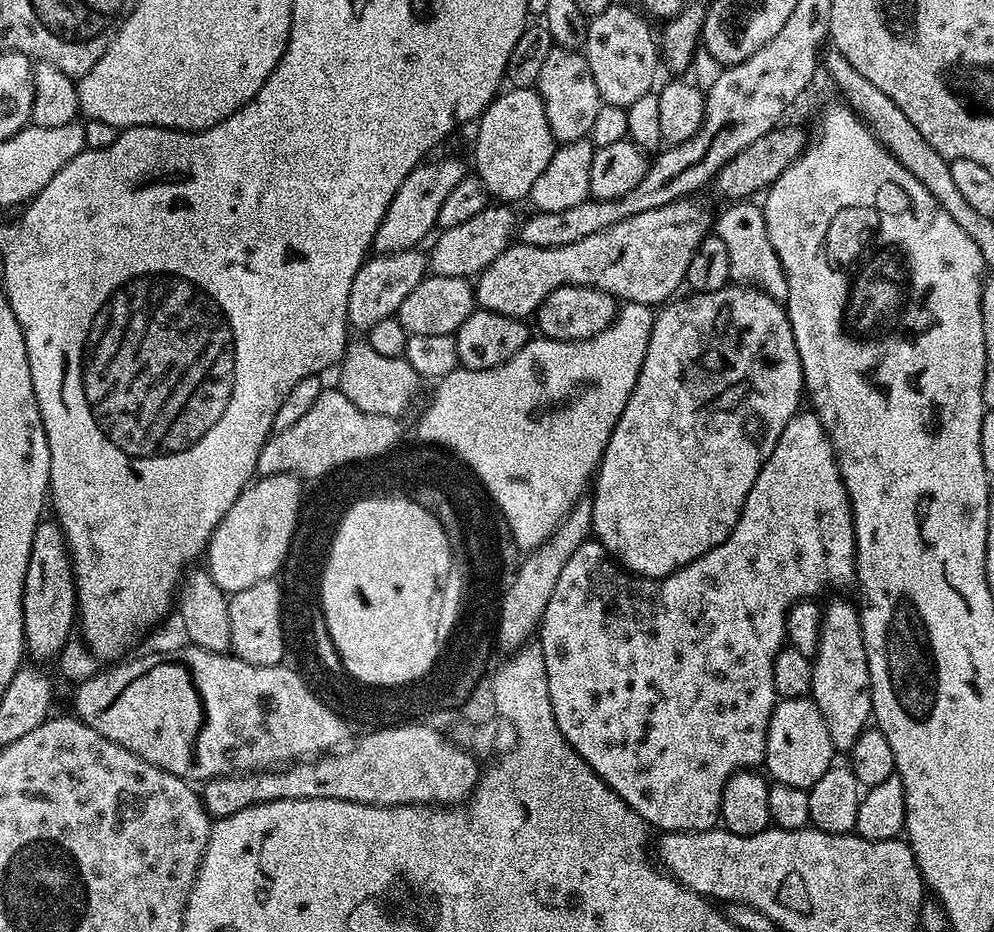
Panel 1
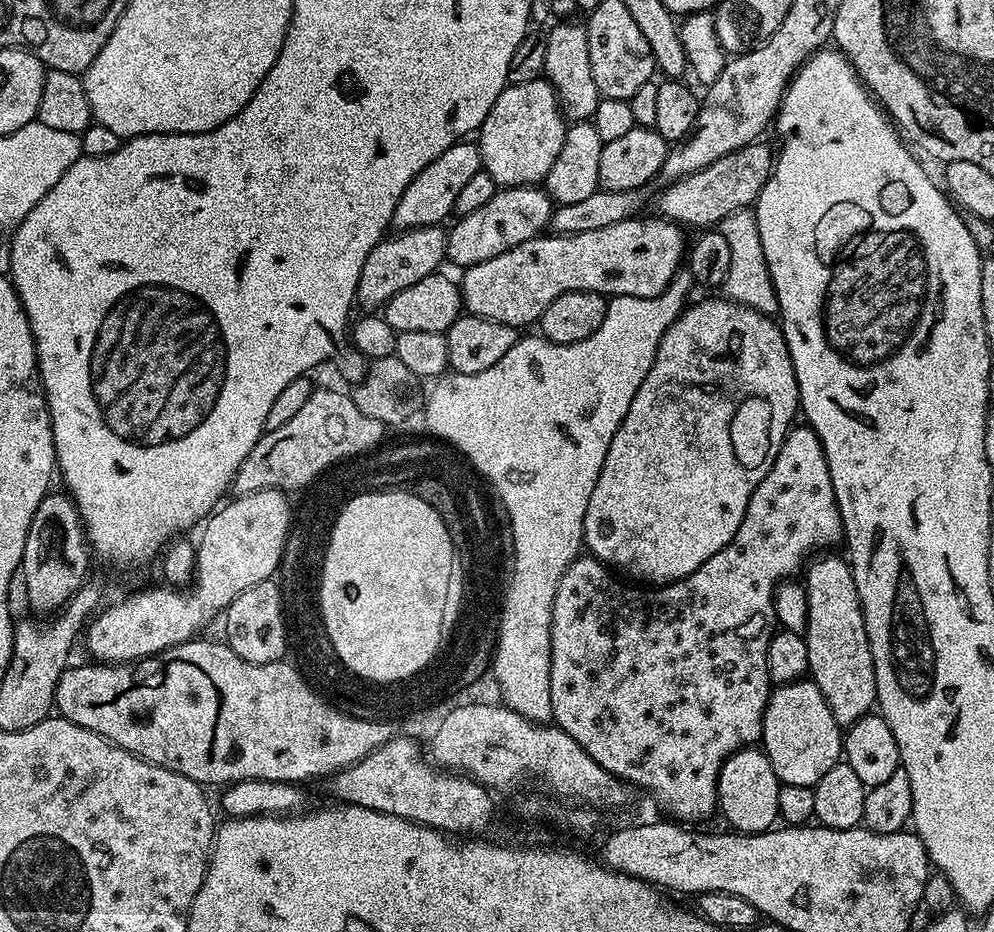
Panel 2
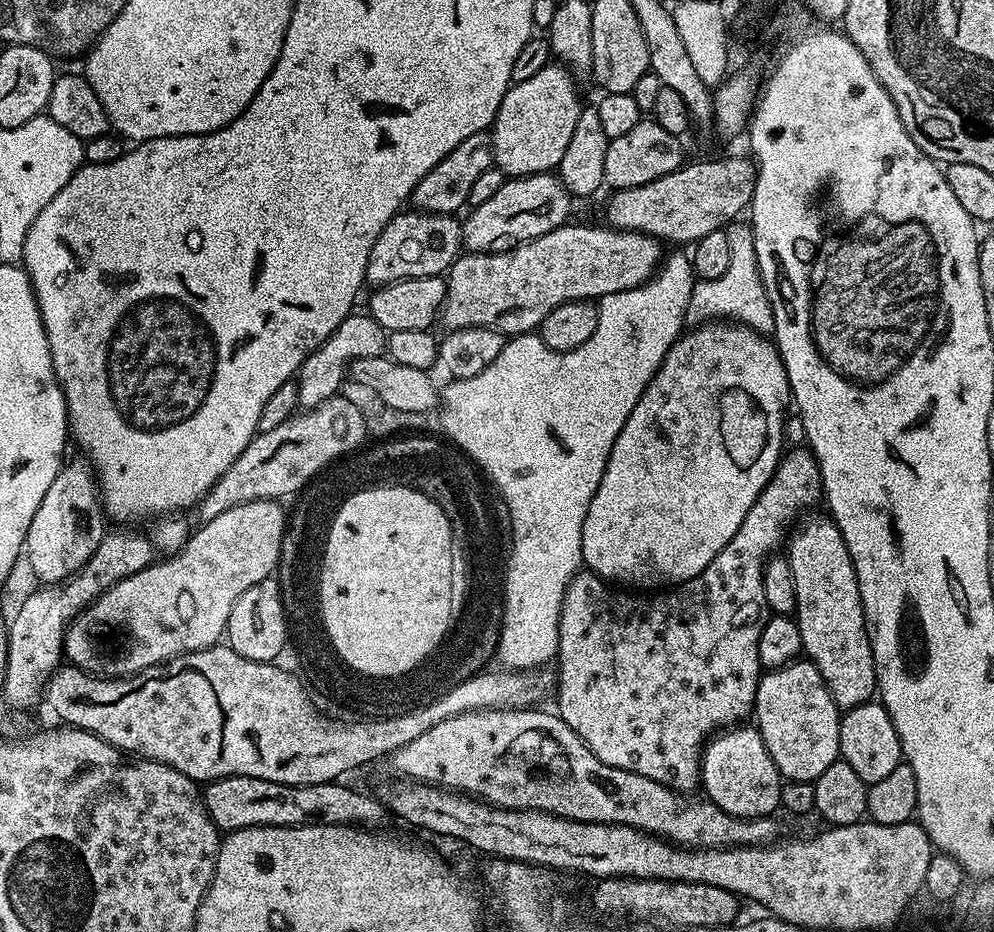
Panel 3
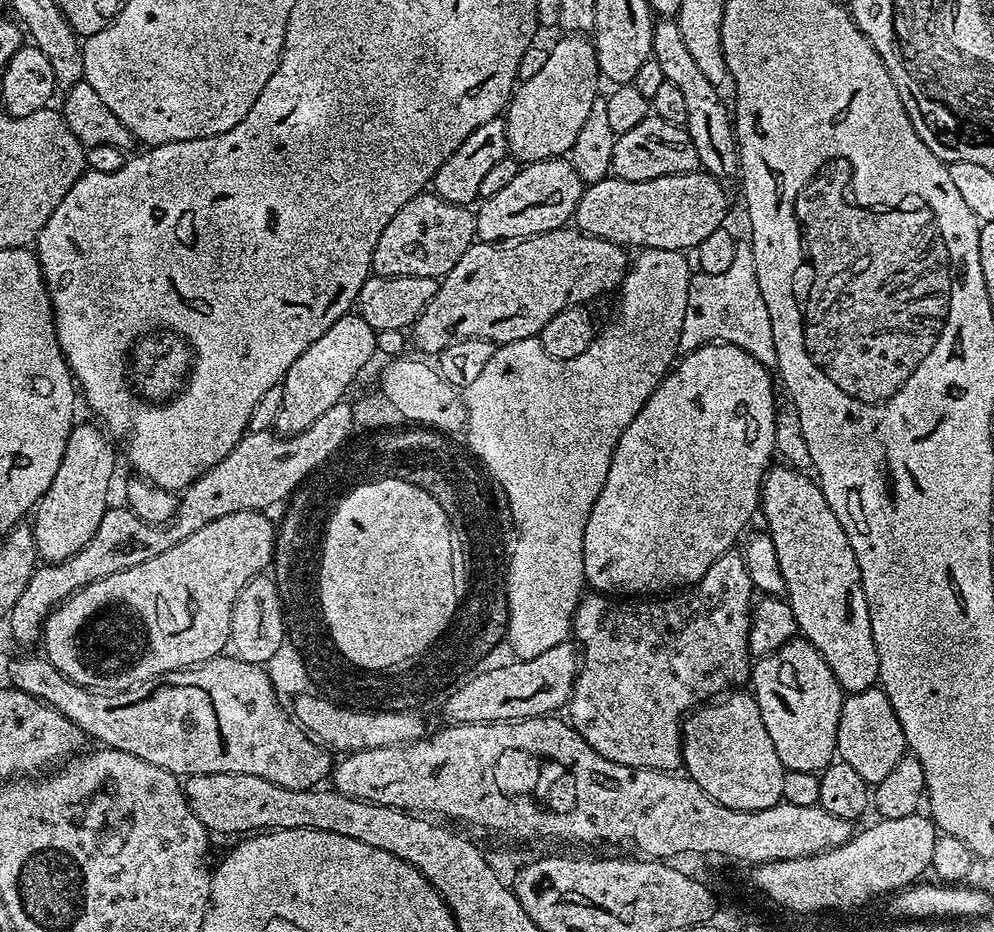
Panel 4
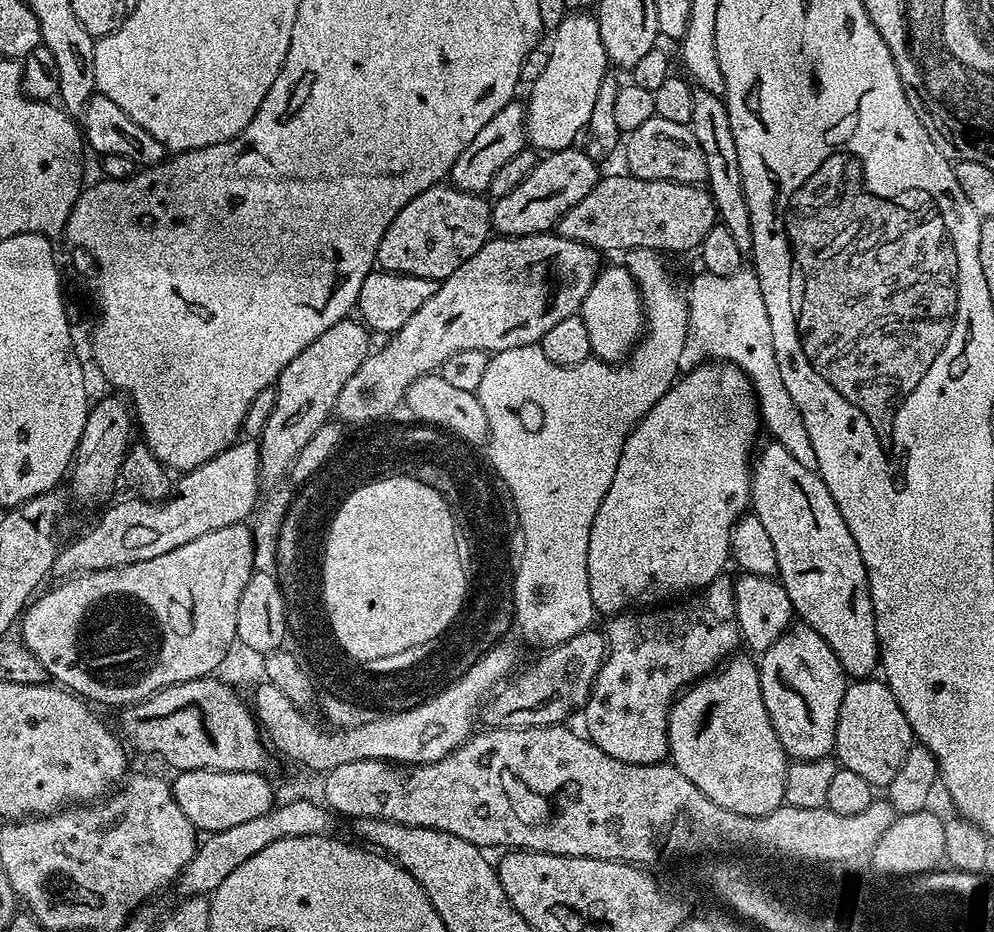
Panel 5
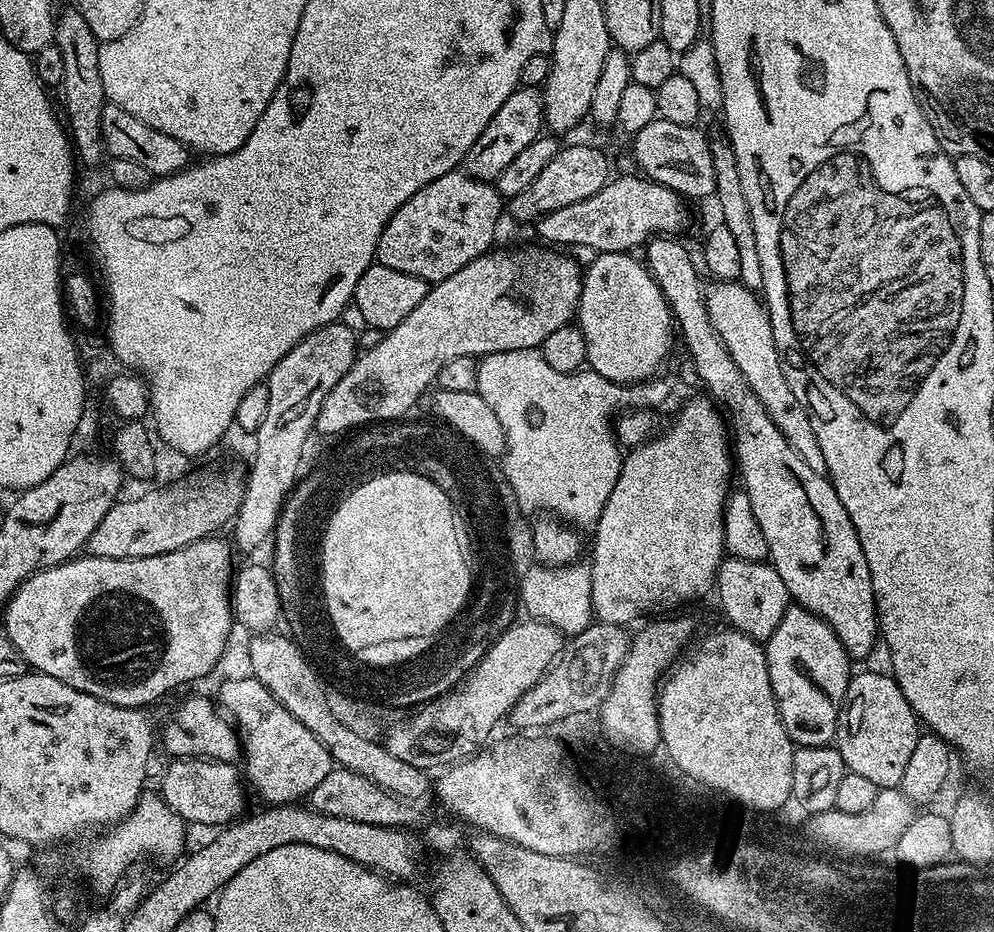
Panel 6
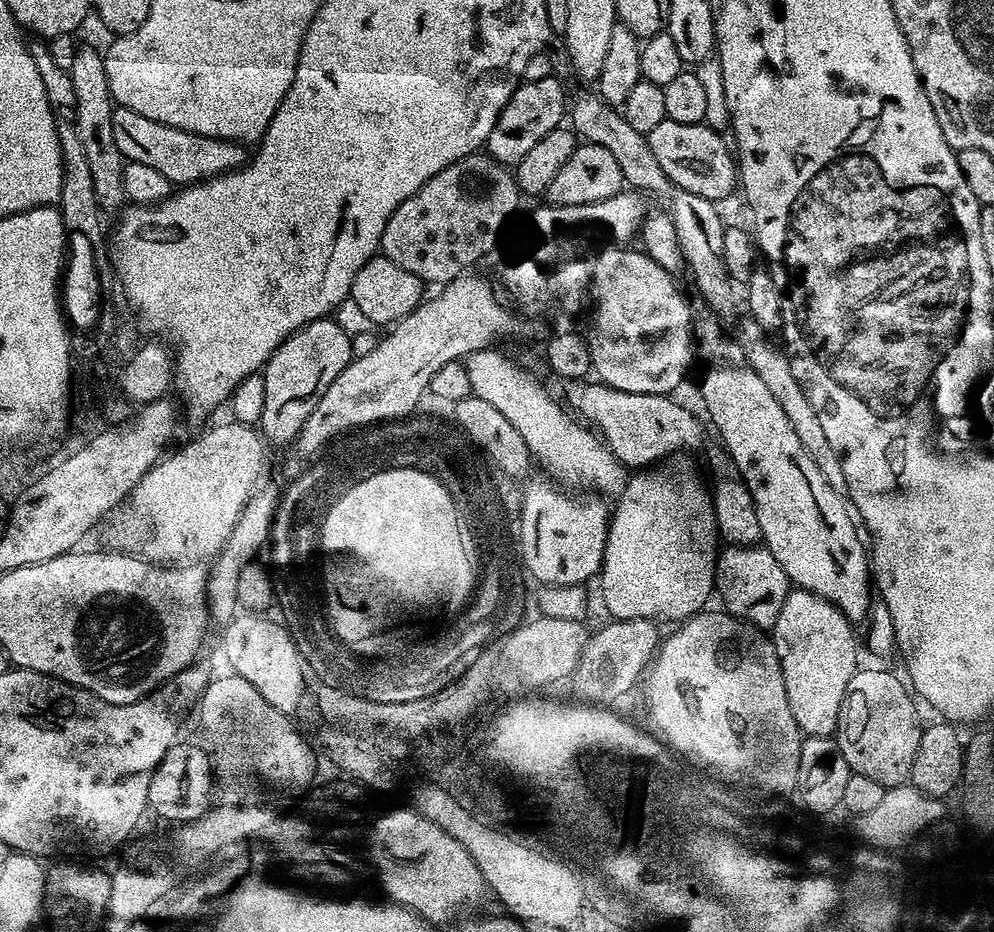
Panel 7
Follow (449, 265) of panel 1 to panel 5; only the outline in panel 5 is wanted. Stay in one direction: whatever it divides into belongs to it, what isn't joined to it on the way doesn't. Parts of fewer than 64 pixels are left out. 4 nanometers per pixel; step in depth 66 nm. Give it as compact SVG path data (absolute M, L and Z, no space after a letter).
M573 146L541 155L534 170L510 194L492 204L492 227L499 235L536 236L539 232L551 232L563 215L594 189L602 172L596 169L597 161L589 158L587 151L578 149Z

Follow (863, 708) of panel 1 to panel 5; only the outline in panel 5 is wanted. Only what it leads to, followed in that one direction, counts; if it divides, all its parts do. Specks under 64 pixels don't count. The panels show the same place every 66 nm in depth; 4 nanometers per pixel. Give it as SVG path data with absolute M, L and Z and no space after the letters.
M768 442L762 448L755 453L750 464L750 508L758 518L762 518L762 526L766 526L770 542L774 542L774 554L778 554L778 579L786 594L790 594L792 611L826 640L826 646L834 650L845 677L871 677L880 663L880 643L876 637L876 619L868 589L868 575L862 554L858 554L858 542L854 542L854 534L850 534L850 526L846 526L846 518L842 518L842 510L838 510L819 472L805 461L794 458L786 446Z

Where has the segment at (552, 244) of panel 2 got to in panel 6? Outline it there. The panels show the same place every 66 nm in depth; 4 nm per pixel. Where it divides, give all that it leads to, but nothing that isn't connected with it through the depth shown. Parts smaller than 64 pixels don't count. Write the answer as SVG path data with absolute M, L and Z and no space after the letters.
M552 246L539 247L516 248L513 252L489 250L462 266L458 274L435 281L426 298L422 298L422 302L418 302L418 306L414 306L398 326L386 332L382 343L374 346L374 350L360 352L350 370L342 374L338 386L326 394L326 402L322 402L316 419L316 432L331 438L357 426L395 422L407 417L411 413L408 411L419 402L420 395L428 387L433 387L438 370L442 370L450 358L483 358L495 352L539 348L547 336L558 330L558 326L573 323L584 281L582 264L567 256L567 251Z

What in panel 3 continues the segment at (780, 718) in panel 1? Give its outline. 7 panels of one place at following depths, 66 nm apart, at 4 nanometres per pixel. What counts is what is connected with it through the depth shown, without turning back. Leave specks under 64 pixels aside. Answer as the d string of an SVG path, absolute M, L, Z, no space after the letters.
M797 658L786 666L765 671L763 675L761 675L760 681L758 682L758 690L756 691L756 703L754 705L754 726L759 730L762 742L766 742L766 750L770 754L770 758L774 758L774 766L778 766L781 777L783 777L785 781L797 780L798 782L806 782L807 784L813 783L826 771L828 767L830 767L832 763L834 763L840 755L841 715L841 709L836 707L834 698L826 686L826 682L822 678L822 674L818 674L818 670L812 664L811 660L807 658Z

